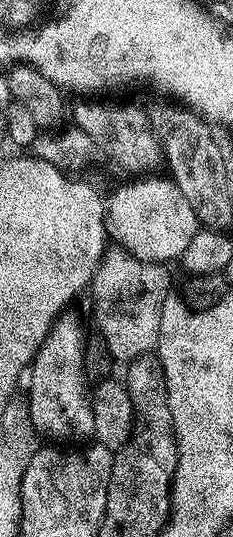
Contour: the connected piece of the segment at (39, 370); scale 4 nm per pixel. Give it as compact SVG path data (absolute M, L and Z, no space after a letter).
M62 312L58 314L53 323L41 350L34 358L29 378L29 395L27 400L30 404L30 414L38 435L47 437L49 440L65 440L61 438L81 438L93 434L93 404L91 401L91 386L85 383L87 379L87 349L85 350L85 326L77 314Z

